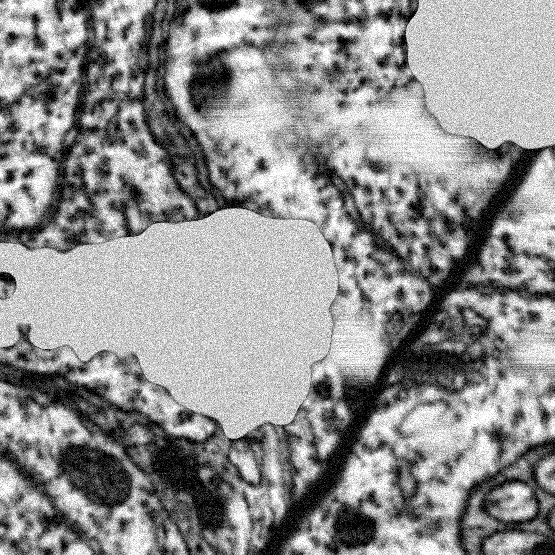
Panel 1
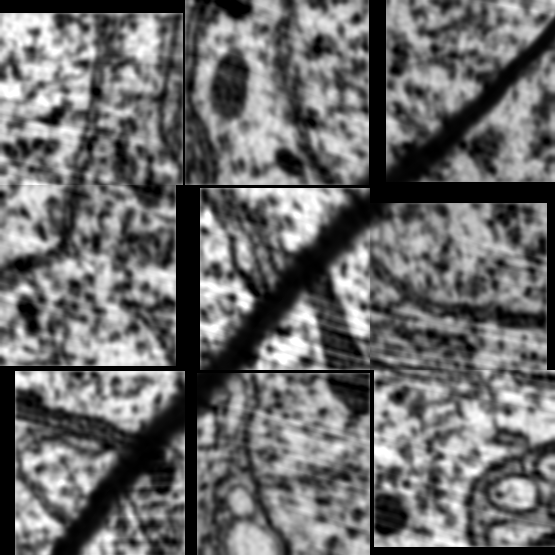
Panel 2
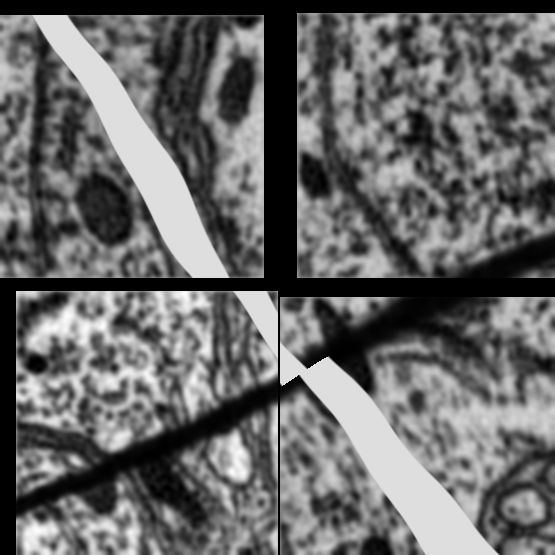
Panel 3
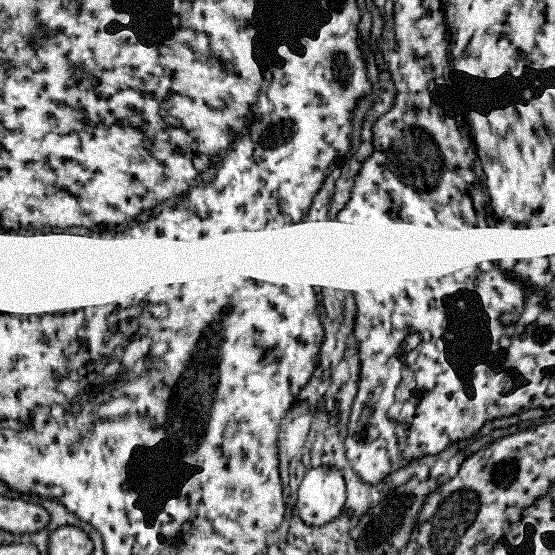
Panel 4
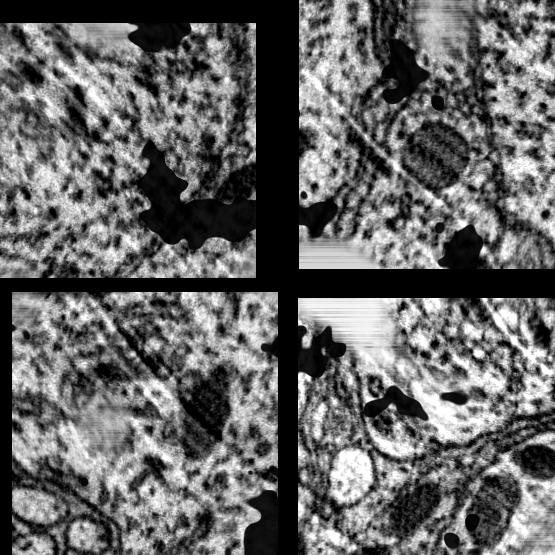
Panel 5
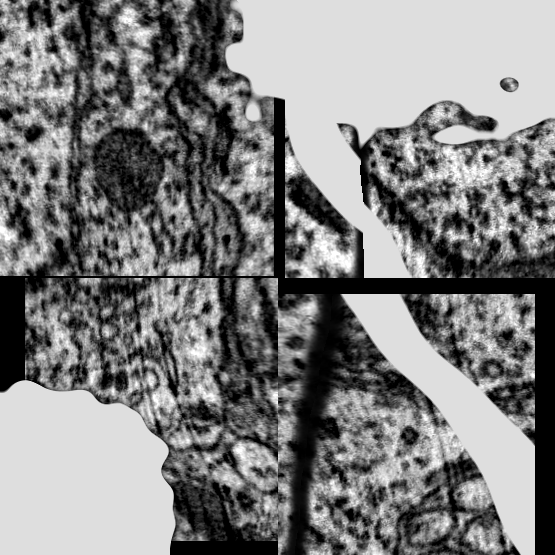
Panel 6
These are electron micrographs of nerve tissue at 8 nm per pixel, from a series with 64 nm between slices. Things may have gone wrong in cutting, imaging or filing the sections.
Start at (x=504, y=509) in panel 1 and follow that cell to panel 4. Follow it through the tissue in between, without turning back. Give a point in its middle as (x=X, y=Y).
(x=68, y=544)

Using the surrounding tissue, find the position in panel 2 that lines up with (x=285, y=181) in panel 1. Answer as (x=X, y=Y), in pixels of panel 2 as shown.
(x=315, y=215)

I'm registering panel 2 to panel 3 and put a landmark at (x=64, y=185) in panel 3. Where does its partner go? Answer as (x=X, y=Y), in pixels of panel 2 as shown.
(x=114, y=183)

